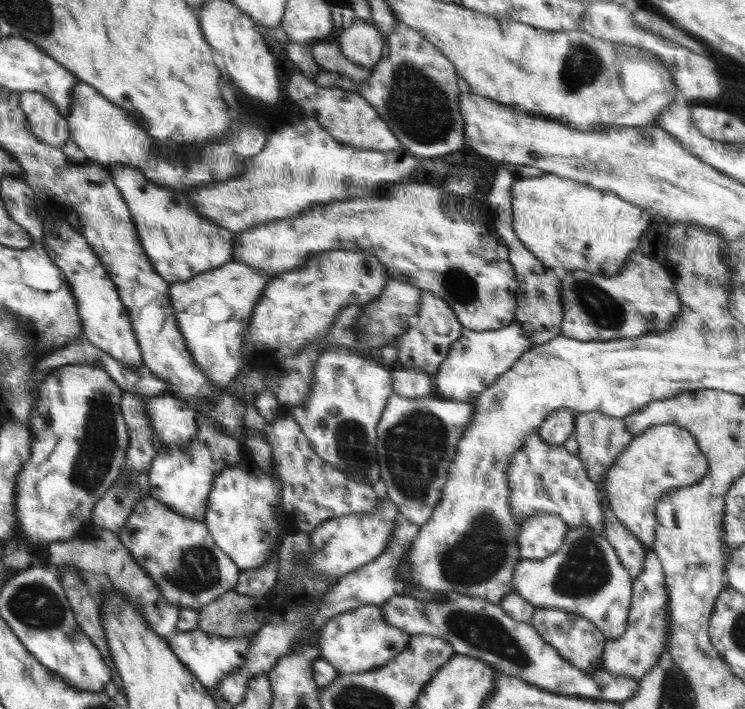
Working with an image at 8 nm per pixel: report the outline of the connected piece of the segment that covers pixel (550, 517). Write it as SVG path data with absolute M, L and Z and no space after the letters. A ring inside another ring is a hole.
M542 512L519 525L518 546L521 559L542 560L560 549L570 527L555 514Z

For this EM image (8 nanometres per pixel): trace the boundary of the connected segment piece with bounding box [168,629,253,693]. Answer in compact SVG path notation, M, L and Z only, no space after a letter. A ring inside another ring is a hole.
M196 629L192 631L177 631L168 638L168 644L174 654L178 656L178 659L188 667L190 673L210 692L214 693L214 688L217 688L222 678L226 678L232 672L236 672L246 662L246 654L248 654L248 648L252 644L252 637L250 635L223 637Z

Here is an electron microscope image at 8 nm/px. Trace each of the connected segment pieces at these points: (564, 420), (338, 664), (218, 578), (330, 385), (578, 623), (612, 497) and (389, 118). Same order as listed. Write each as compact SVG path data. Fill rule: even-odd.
M560 408L543 421L537 432L545 444L563 445L565 440L574 434L576 418L576 411Z
M366 604L342 612L332 617L321 626L318 647L320 647L320 658L329 662L339 672L346 674L358 674L376 670L393 661L402 650L408 648L410 634L390 626L385 620L379 605Z
M146 496L134 504L124 528L120 532L116 532L116 537L120 539L120 544L133 555L136 563L146 569L146 574L150 575L150 579L154 579L154 583L158 585L158 589L162 591L166 601L178 605L180 610L191 608L199 611L202 607L218 599L220 595L234 591L236 588L240 569L234 565L226 552L216 546L206 523L178 514L170 510L166 503L160 502L152 496Z
M340 346L326 350L314 363L314 379L310 383L306 401L290 410L293 420L310 440L311 448L317 456L334 465L349 480L370 486L381 480L378 454L376 453L377 427L388 399L394 392L391 371L392 368L366 359L348 347Z
M538 607L529 623L538 631L542 639L554 647L562 658L565 658L574 666L588 672L603 670L602 653L604 653L606 638L596 628L596 625L587 618L559 608Z
M674 424L657 425L643 431L642 435L634 437L628 447L614 460L612 467L606 471L603 492L610 510L618 520L622 520L624 526L634 534L644 545L650 546L654 542L656 530L656 505L660 497L665 496L674 489L694 485L708 472L709 464L701 454L696 439L684 428Z
M396 22L388 36L388 56L380 59L371 69L369 78L356 84L358 96L363 96L385 121L388 128L408 152L420 158L442 158L446 154L460 152L464 143L464 120L460 116L457 86L458 74L455 66L416 28Z

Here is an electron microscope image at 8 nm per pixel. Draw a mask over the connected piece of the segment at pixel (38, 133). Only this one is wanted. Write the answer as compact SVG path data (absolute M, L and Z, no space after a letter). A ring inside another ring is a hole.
M21 92L19 107L27 118L29 131L44 144L60 147L69 140L67 118L58 112L50 98L39 92Z

